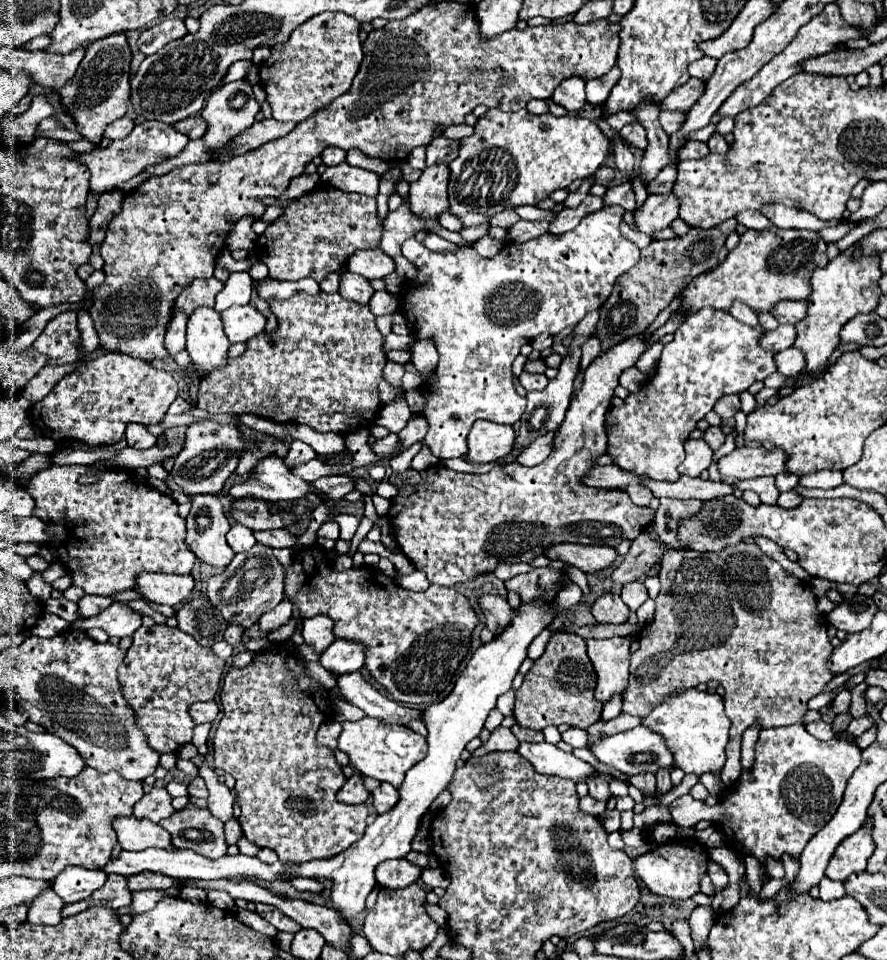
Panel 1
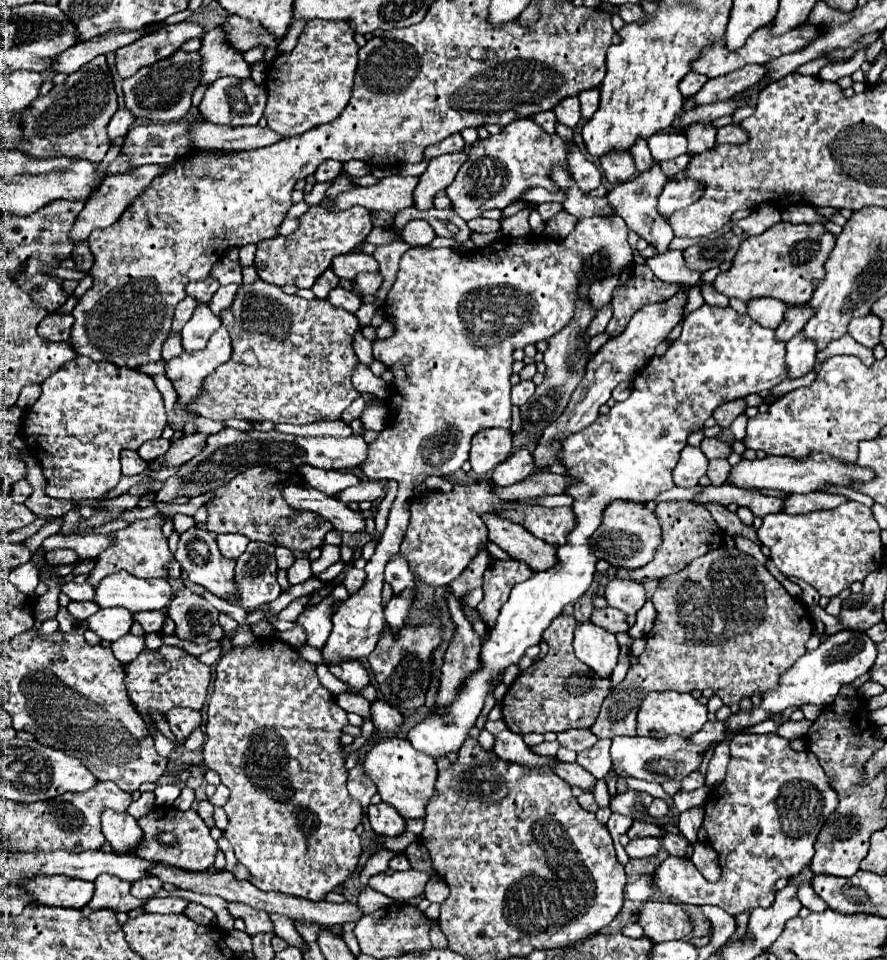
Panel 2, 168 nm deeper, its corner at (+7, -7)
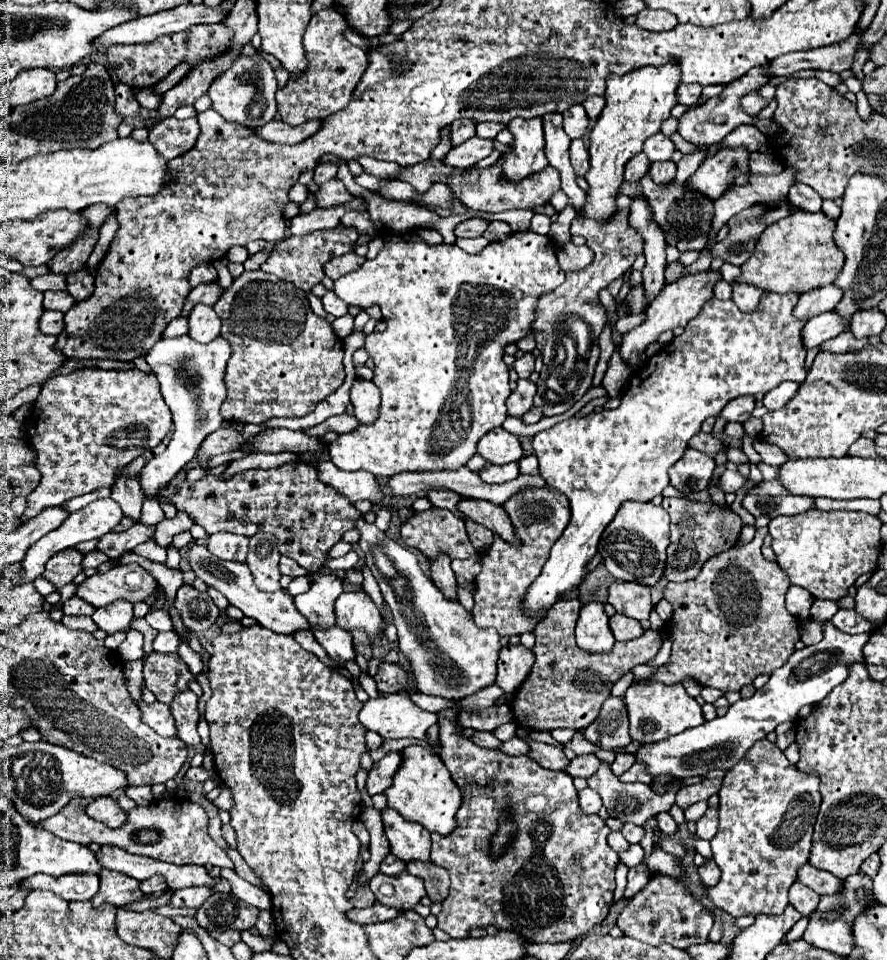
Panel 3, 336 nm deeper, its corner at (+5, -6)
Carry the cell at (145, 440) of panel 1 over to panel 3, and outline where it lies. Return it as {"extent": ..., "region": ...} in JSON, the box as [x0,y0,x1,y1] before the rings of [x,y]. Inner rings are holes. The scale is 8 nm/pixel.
{"extent":[112,478,144,522],"region":[[[126,478],[116,480],[112,486],[112,498],[120,504],[124,516],[128,516],[134,522],[140,520],[144,494],[142,494],[138,480],[126,480]]]}

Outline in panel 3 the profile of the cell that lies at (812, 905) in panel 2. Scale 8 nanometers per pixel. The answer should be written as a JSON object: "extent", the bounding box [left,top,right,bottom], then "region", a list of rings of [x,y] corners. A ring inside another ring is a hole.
{"extent":[790,882,820,916],"region":[[[794,882],[794,886],[790,886],[790,904],[804,916],[816,910],[818,898],[820,896],[814,890],[810,890],[808,886],[802,886],[800,882]]]}

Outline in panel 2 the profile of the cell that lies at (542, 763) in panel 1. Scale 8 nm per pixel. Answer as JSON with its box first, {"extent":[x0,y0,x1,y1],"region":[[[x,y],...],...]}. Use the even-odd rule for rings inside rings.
{"extent":[494,729,558,769],"region":[[[504,729],[502,733],[496,735],[494,753],[500,759],[512,761],[512,763],[520,763],[520,765],[526,765],[526,767],[532,767],[532,769],[542,769],[542,767],[554,769],[558,765],[558,759],[556,757],[536,755],[530,747],[524,745],[522,735],[516,735],[516,733],[508,731],[508,729]]]}

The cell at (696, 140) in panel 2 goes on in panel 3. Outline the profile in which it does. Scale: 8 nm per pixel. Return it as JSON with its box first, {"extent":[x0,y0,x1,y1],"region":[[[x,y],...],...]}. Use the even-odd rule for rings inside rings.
{"extent":[678,64,772,146],"region":[[[762,64],[762,66],[754,66],[748,74],[744,74],[742,78],[730,82],[722,92],[720,96],[716,98],[710,98],[706,104],[698,106],[696,110],[692,112],[686,112],[680,120],[678,120],[678,134],[688,140],[690,144],[694,146],[712,146],[716,142],[720,142],[726,134],[730,134],[734,128],[742,126],[742,124],[752,124],[754,118],[750,118],[748,114],[742,112],[742,106],[740,106],[740,100],[742,96],[750,94],[750,92],[758,92],[762,86],[766,86],[770,82],[772,74],[768,72],[768,66]]]}

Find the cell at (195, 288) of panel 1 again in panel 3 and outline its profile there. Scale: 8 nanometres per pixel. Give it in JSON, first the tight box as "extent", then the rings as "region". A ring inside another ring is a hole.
{"extent":[190,262,218,286],"region":[[[208,262],[196,266],[192,272],[190,272],[190,286],[198,286],[198,284],[206,284],[206,282],[214,282],[218,278],[216,274],[216,268]]]}

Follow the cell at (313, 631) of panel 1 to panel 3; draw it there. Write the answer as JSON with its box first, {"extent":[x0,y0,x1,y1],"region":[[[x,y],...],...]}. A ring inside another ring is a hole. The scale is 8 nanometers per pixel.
{"extent":[294,574,342,624],"region":[[[308,574],[312,584],[294,598],[296,608],[306,614],[312,624],[334,624],[334,602],[342,594],[342,580],[334,574]]]}

